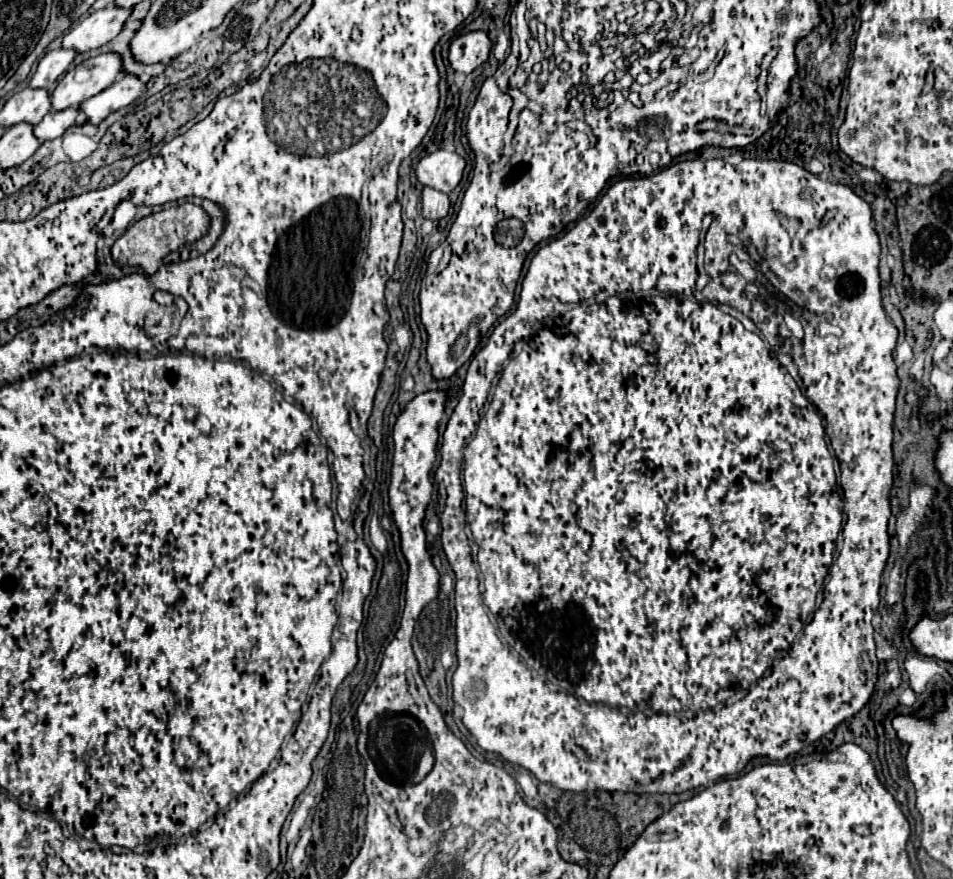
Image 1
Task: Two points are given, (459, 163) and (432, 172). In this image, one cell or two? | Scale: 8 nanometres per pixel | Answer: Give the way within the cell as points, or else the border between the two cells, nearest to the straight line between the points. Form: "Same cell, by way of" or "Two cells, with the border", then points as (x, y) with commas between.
Same cell, by way of (445, 166)

